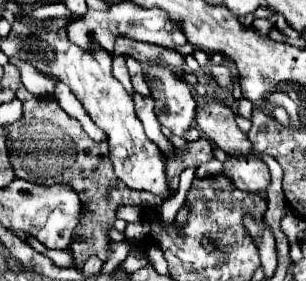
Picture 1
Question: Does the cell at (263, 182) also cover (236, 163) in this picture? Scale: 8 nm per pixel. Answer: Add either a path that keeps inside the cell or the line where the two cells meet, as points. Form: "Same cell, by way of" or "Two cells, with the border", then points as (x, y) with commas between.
Same cell, by way of (249, 175)

